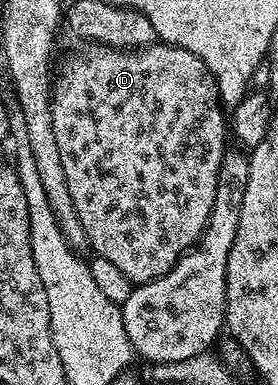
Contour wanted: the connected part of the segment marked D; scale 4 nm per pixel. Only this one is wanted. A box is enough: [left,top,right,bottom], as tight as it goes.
[51,42,229,286]

